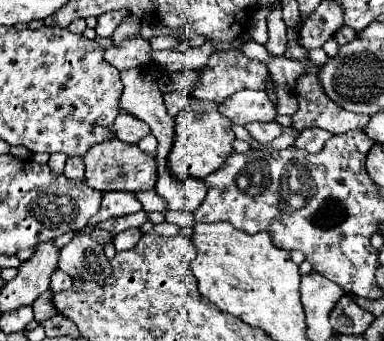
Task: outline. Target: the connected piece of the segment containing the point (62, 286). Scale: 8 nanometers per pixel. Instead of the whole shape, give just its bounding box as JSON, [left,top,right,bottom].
[51,269,73,293]

